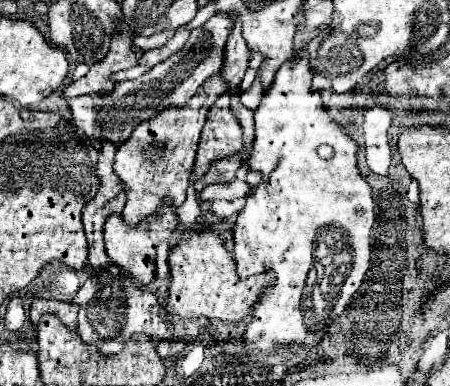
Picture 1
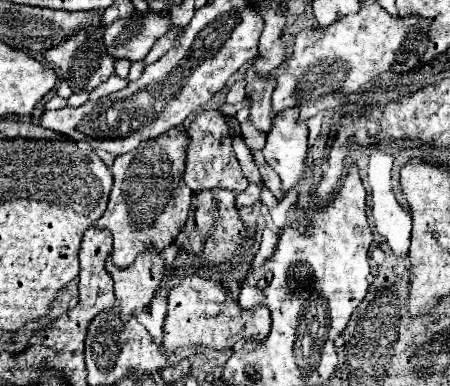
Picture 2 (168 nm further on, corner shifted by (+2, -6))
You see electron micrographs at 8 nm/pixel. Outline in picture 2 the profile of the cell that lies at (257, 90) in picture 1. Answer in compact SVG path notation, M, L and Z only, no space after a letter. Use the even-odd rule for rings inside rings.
M248 120L246 124L242 124L240 130L242 130L244 142L246 142L246 146L248 146L250 150L262 150L262 148L264 148L264 144L266 144L266 136L260 134L260 130L256 130L256 128L250 124L250 120Z

